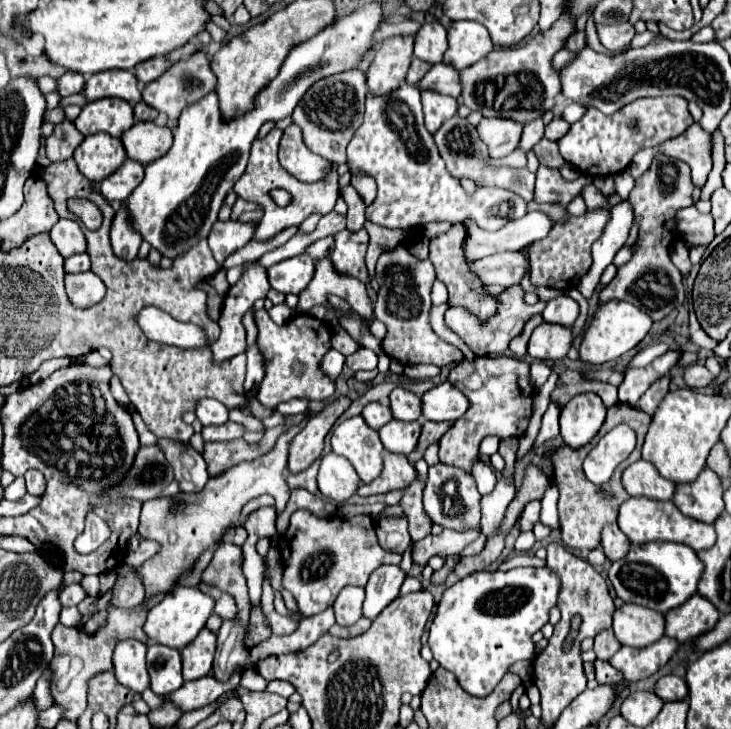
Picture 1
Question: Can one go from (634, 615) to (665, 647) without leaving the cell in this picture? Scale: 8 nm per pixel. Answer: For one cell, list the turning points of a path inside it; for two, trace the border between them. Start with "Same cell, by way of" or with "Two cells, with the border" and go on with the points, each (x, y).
Two cells, with the border (623, 645), (632, 648), (647, 648), (650, 644), (655, 644), (658, 640), (660, 640), (662, 636), (665, 635)

